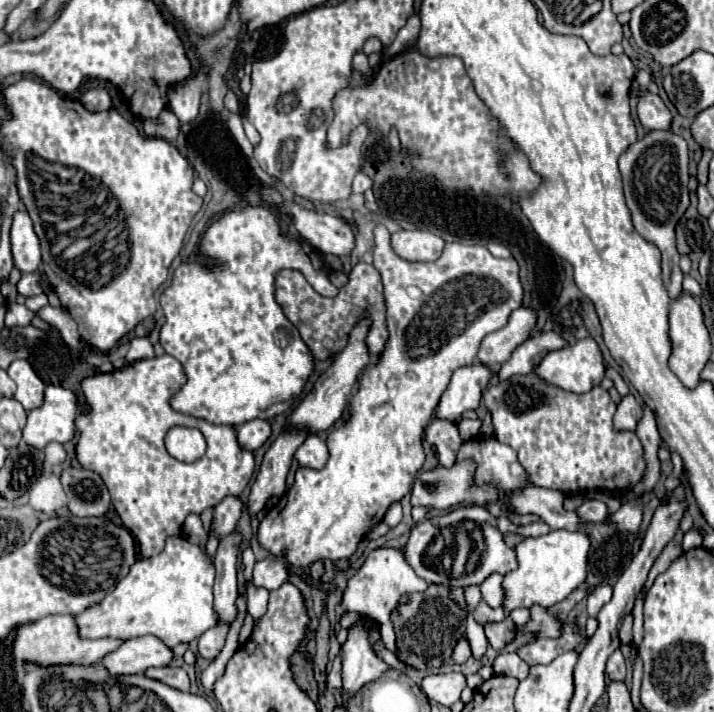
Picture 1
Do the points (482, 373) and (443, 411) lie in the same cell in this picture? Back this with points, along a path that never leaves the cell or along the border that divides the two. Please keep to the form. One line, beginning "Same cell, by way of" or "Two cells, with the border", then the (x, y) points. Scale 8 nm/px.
Same cell, by way of (456, 392)

